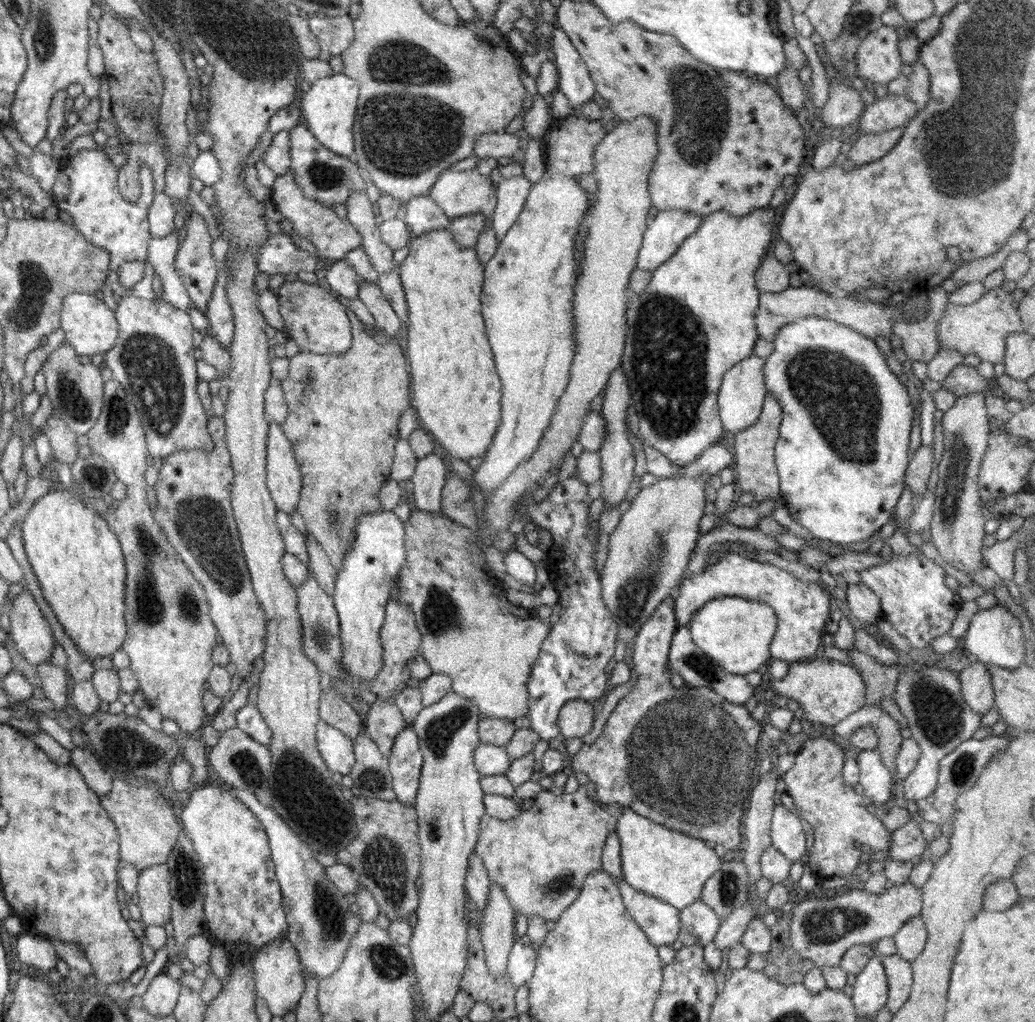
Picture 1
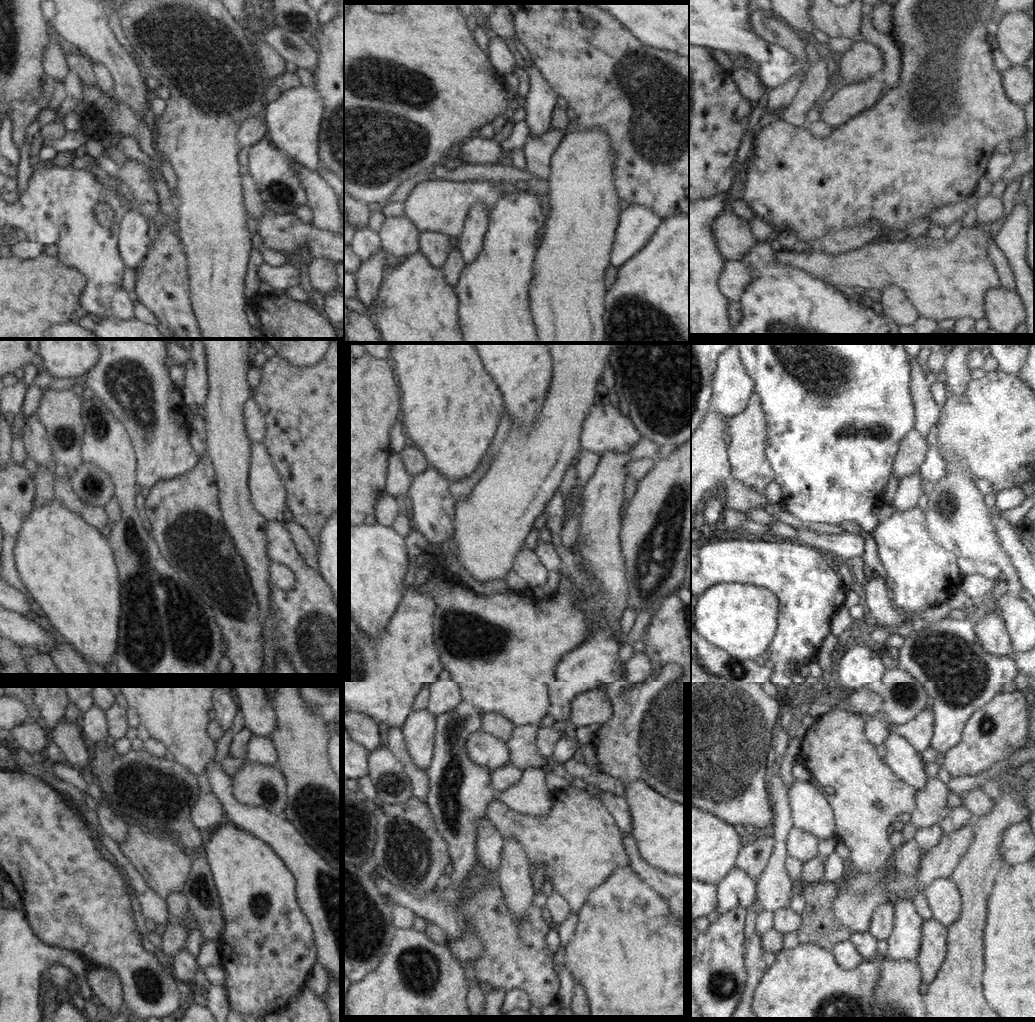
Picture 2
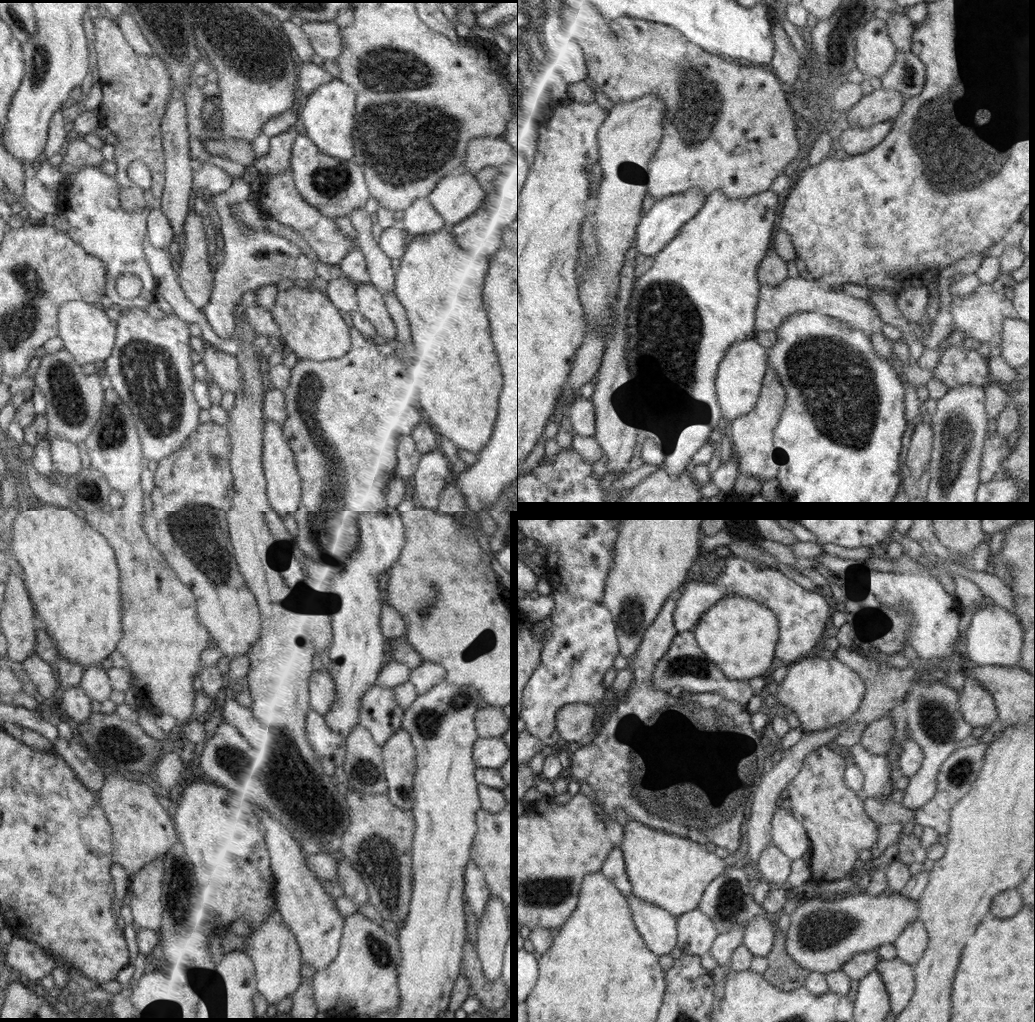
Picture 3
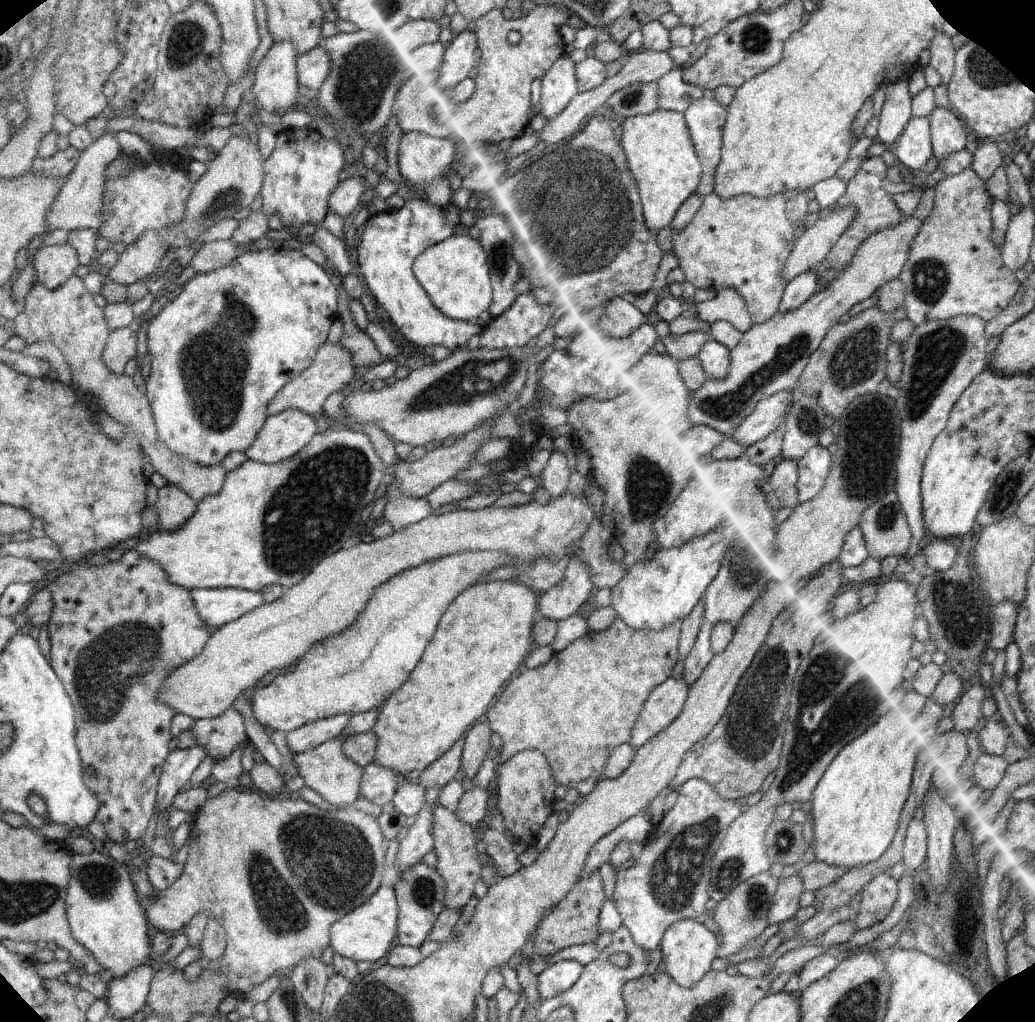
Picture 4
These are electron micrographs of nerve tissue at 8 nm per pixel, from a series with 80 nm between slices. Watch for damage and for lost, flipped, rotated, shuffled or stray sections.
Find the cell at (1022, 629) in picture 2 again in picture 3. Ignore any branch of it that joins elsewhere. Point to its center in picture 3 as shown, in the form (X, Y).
(995, 638)

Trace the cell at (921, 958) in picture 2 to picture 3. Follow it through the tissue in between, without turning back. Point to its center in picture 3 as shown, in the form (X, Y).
(898, 978)

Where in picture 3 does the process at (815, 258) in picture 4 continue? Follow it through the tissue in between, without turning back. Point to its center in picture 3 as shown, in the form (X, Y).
(494, 930)

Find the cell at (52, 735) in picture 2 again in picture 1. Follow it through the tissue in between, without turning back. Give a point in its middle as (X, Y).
(54, 681)

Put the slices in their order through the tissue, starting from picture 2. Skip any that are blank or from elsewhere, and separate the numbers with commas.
2, 4, 1, 3

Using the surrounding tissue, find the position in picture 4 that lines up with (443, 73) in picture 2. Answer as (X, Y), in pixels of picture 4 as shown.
(227, 853)

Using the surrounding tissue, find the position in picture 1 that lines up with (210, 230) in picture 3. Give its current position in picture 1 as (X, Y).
(212, 224)

